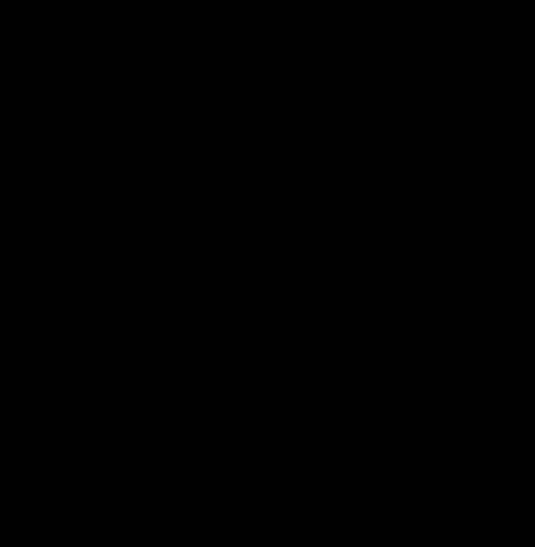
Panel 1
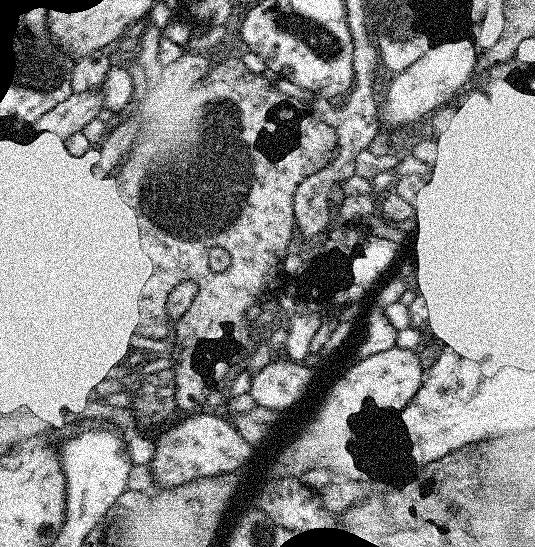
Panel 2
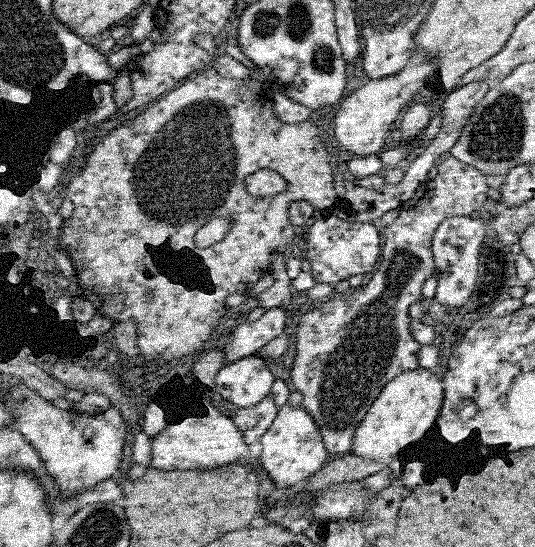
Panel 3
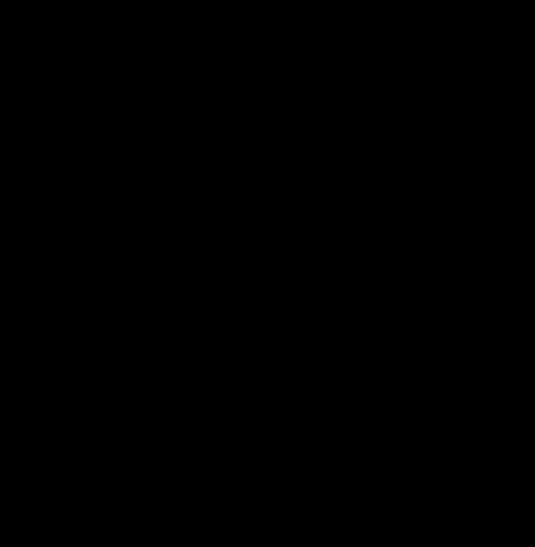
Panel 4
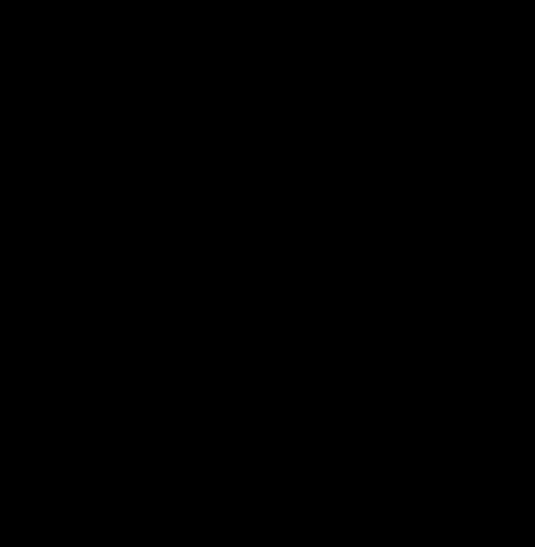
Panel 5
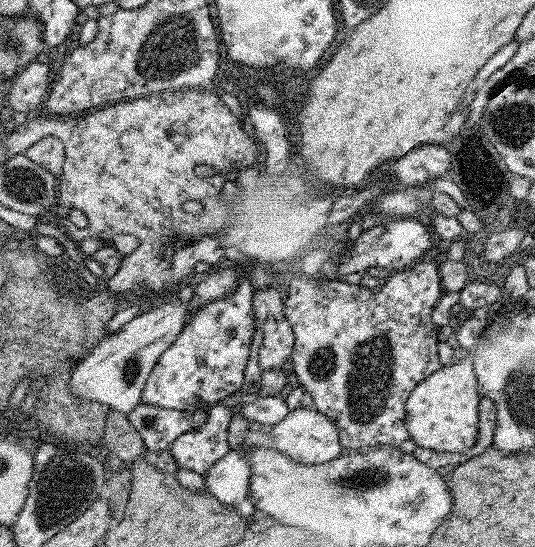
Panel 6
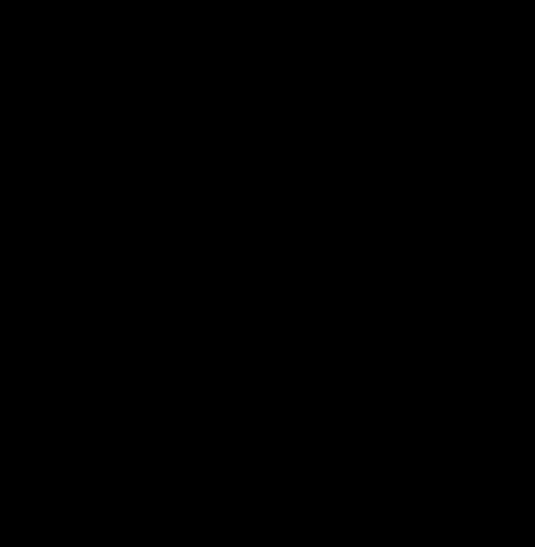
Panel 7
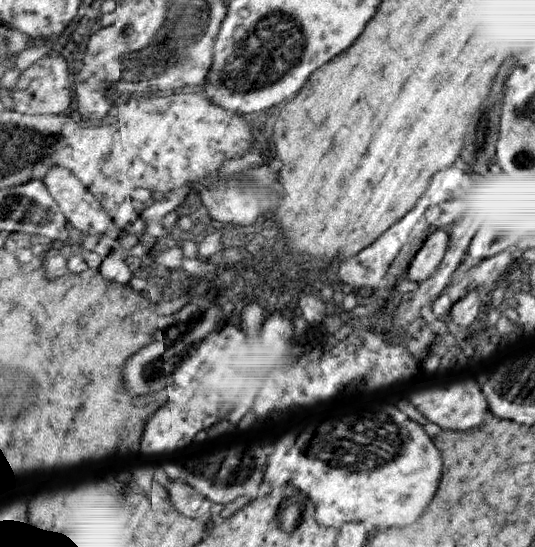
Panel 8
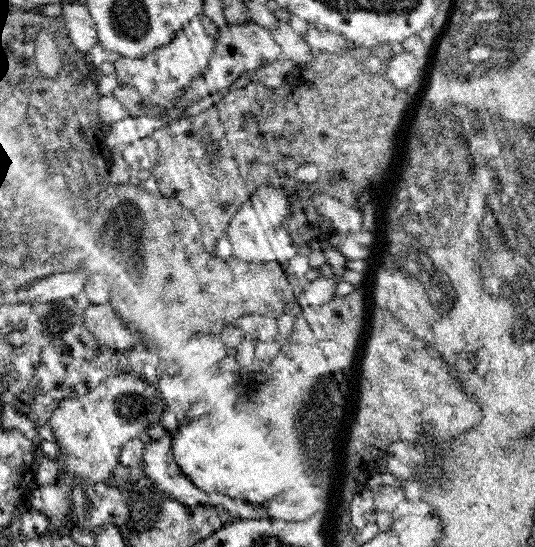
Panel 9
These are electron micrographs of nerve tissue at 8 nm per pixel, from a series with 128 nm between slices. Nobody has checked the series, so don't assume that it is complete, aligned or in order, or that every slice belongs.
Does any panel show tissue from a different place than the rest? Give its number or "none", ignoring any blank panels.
9

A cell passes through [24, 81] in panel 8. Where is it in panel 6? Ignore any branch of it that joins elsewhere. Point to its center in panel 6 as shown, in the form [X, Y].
[29, 89]

